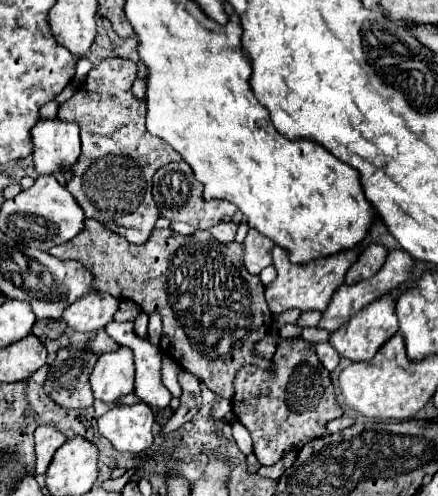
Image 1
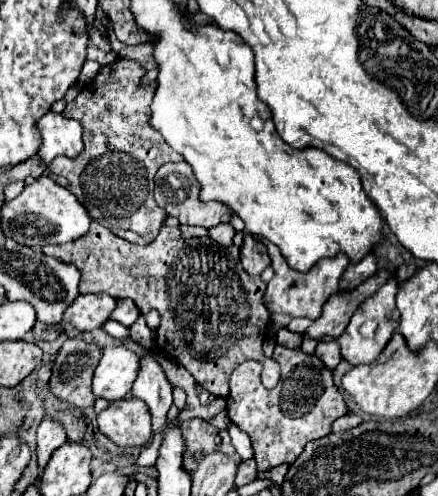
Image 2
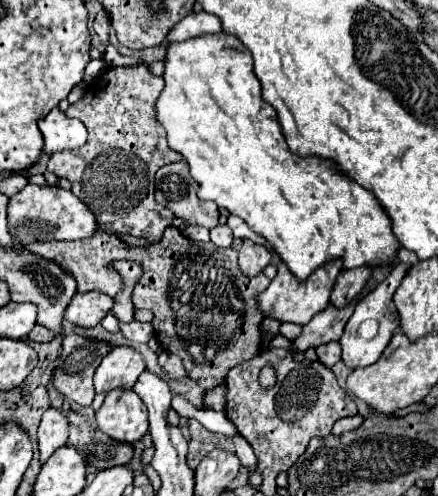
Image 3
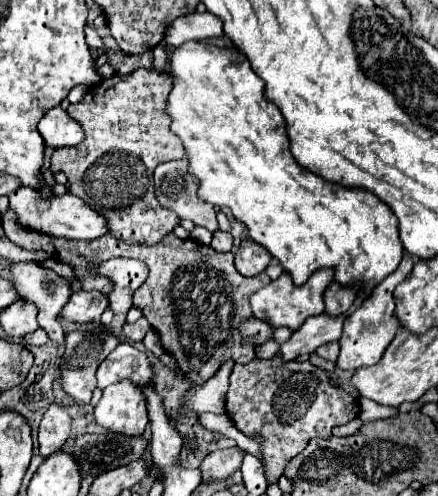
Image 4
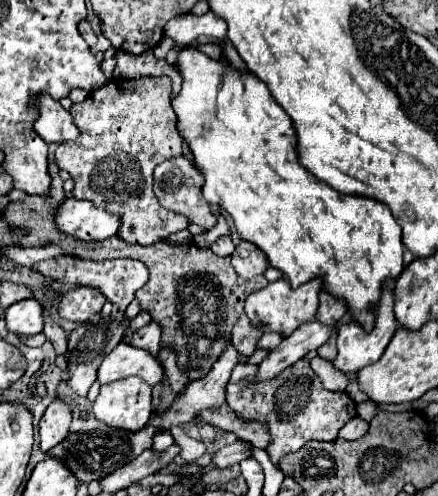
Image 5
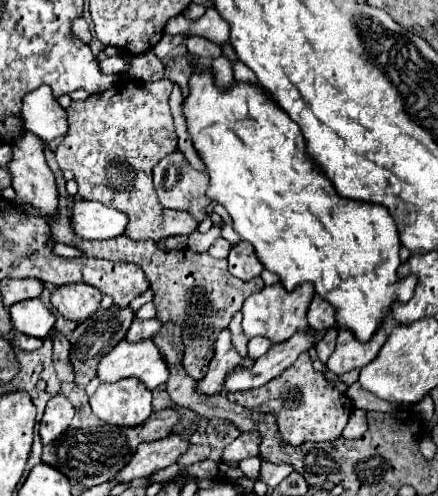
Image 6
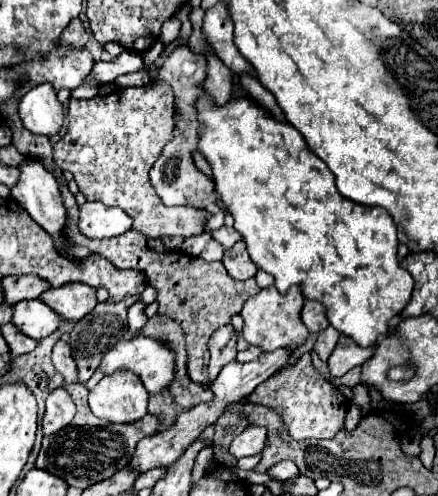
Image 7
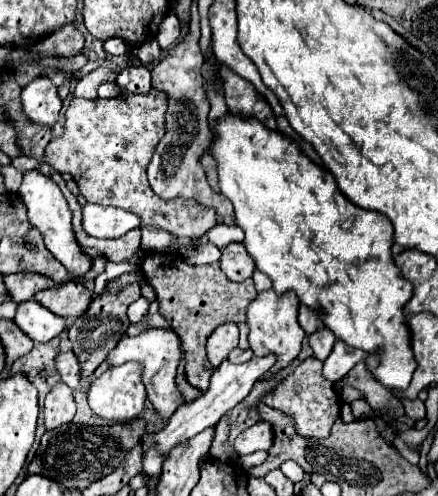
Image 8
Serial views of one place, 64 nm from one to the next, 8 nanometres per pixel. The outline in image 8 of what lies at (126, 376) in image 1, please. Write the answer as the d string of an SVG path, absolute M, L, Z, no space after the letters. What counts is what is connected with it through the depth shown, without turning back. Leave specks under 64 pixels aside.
M148 328L136 336L124 336L118 342L118 346L110 352L108 362L110 362L110 366L118 366L118 364L124 364L128 360L136 360L136 362L144 364L142 378L146 384L147 398L152 402L154 410L158 412L160 420L168 422L170 416L176 412L176 408L182 406L182 402L184 402L184 398L178 392L176 382L174 382L178 364L182 360L182 348L180 348L178 334L168 330L168 328Z

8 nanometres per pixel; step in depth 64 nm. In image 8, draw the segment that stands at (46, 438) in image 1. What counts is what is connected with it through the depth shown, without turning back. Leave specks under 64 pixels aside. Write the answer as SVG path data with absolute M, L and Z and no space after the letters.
M58 382L46 396L44 402L44 422L46 422L46 430L54 430L62 424L72 422L76 412L76 404L72 398L72 390L64 384Z

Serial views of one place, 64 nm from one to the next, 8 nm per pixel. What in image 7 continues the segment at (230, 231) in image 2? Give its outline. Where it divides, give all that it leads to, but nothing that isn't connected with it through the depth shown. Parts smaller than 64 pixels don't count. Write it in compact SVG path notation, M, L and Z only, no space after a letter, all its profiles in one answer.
M210 240L210 242L208 242L208 246L200 252L200 256L198 256L198 258L208 260L208 262L214 262L214 260L222 260L222 254L224 254L224 248L222 248L218 242Z

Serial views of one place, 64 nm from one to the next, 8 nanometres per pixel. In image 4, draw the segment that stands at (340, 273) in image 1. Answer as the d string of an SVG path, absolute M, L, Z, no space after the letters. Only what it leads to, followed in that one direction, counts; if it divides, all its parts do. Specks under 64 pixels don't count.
M320 270L320 272L314 272L304 286L294 286L292 278L284 272L280 278L272 280L266 288L262 288L262 290L258 290L250 296L252 316L260 318L260 320L266 320L272 328L286 326L290 330L296 330L306 322L306 318L318 316L318 314L324 312L322 294L324 294L326 286L332 282L332 276L334 276L332 270Z

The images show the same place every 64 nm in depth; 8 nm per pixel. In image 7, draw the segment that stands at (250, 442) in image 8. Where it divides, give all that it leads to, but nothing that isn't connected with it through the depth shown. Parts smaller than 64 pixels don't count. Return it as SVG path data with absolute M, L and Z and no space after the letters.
M248 426L242 434L238 434L232 444L230 444L230 452L234 458L244 458L244 456L252 456L264 450L266 446L266 434L268 430L264 426Z

